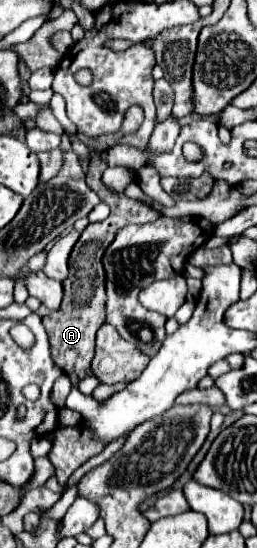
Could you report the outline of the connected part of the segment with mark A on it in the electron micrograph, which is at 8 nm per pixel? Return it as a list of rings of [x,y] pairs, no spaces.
[[[92,155],[90,165],[88,165],[88,173],[86,173],[86,183],[92,191],[96,191],[100,195],[100,199],[112,209],[108,219],[88,225],[72,255],[70,255],[70,275],[68,279],[62,283],[64,285],[64,301],[62,307],[56,313],[50,313],[48,317],[42,319],[48,339],[50,339],[50,353],[52,353],[52,361],[66,373],[78,373],[80,379],[90,377],[92,369],[90,369],[90,361],[94,357],[94,339],[96,339],[96,331],[100,329],[100,325],[104,323],[106,317],[106,293],[104,293],[104,267],[102,267],[102,255],[106,251],[106,247],[112,243],[114,233],[130,223],[150,223],[156,221],[160,217],[160,213],[150,207],[148,203],[136,201],[126,197],[124,193],[114,193],[110,191],[104,183],[102,183],[102,173],[106,169],[106,161],[100,155]]]

